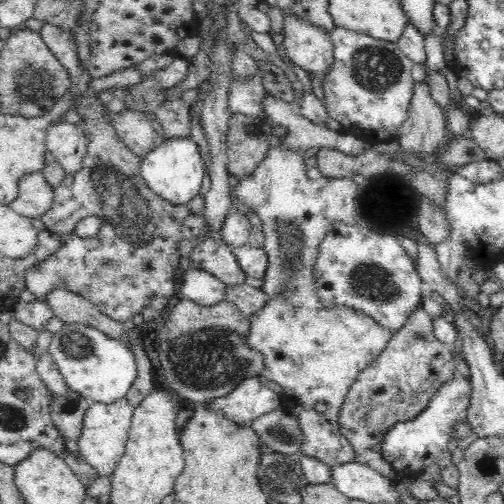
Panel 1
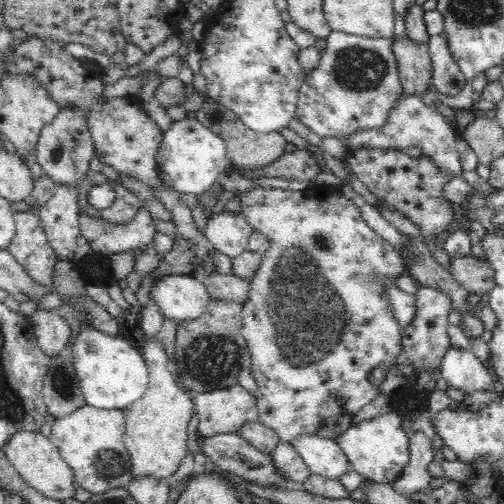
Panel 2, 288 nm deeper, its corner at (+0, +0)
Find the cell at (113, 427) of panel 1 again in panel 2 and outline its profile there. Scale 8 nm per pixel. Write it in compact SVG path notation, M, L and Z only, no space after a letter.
M80 406L68 416L56 418L52 424L50 442L58 446L60 458L74 474L74 486L88 490L92 496L114 488L126 488L132 482L132 456L124 444L126 412L124 410L96 410Z

